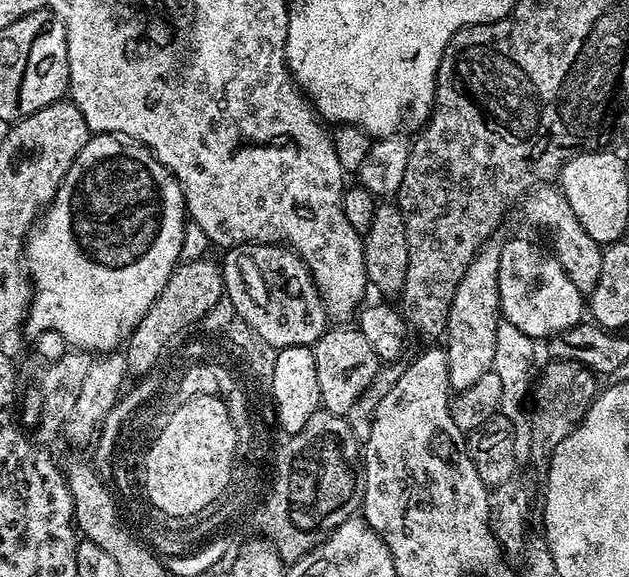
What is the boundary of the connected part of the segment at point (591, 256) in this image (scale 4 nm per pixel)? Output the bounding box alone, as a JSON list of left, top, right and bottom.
[522,184,604,296]

